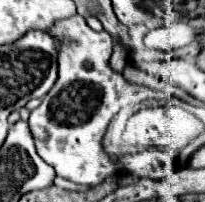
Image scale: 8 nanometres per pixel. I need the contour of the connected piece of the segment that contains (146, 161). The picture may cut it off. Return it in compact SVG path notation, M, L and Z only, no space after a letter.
M70 16L66 20L58 20L58 24L52 24L50 30L46 30L56 42L60 42L58 46L58 80L54 84L54 88L46 94L46 98L42 98L42 104L30 112L30 130L36 142L36 150L38 156L54 168L56 176L62 176L70 182L82 184L82 186L96 186L100 184L106 176L110 176L110 172L116 170L124 170L124 172L138 172L138 178L154 178L160 180L166 176L164 172L164 164L162 164L162 156L152 156L152 150L146 152L138 152L138 154L130 154L120 158L118 162L112 162L104 152L102 152L102 138L104 132L112 120L112 116L122 108L122 106L130 106L130 104L140 104L148 98L156 98L156 90L150 90L146 86L138 86L138 84L130 84L120 72L110 68L110 56L112 56L112 36L102 30L102 32L94 32L86 20L82 16Z

